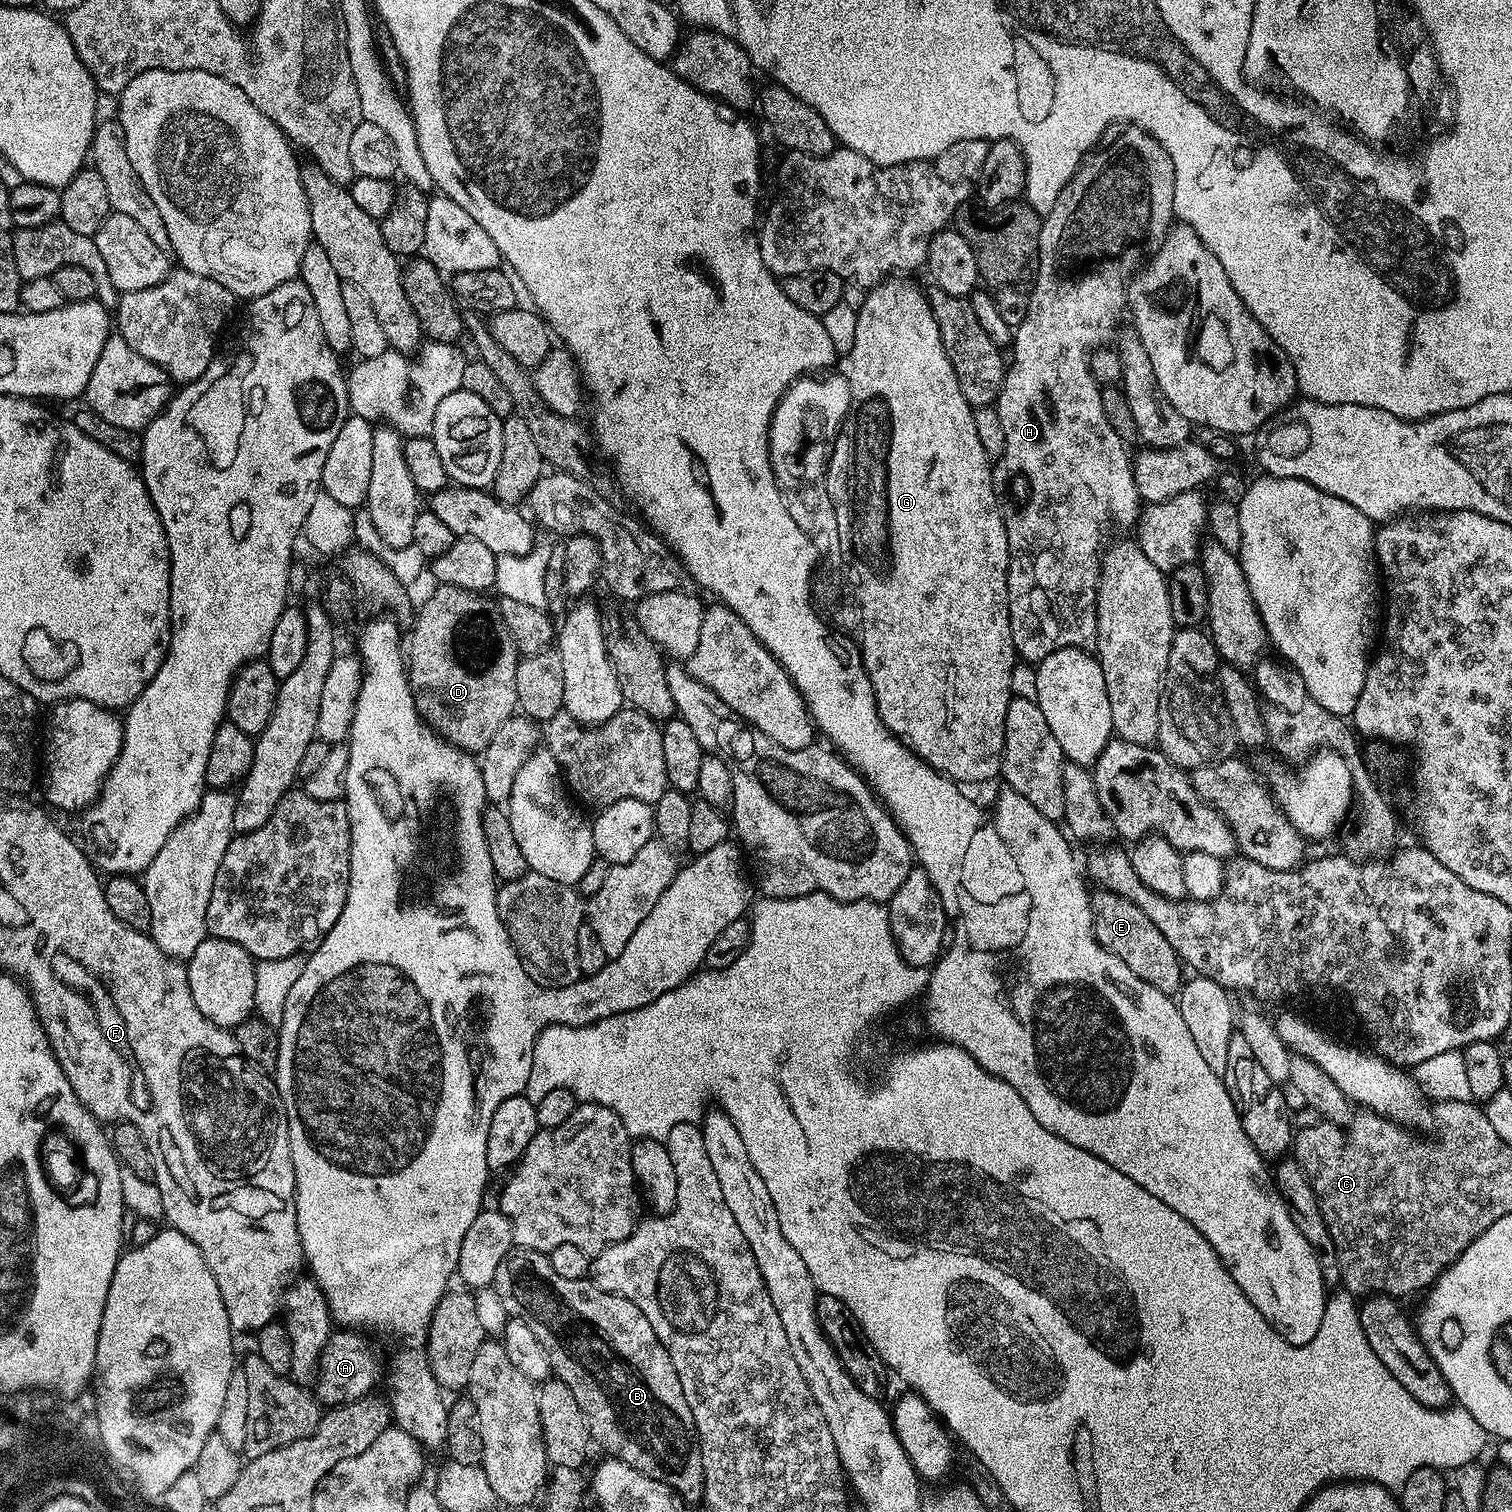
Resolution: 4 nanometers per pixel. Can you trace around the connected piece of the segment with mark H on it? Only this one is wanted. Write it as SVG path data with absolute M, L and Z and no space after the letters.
M1120 122L1107 128L1099 145L1093 148L1084 157L1079 168L1073 171L1071 182L1058 194L1054 206L1043 217L1040 226L1040 264L1036 267L1034 283L1031 285L1033 288L1030 288L1026 322L1022 322L1020 327L1015 329L1014 343L1010 348L1010 363L1004 373L1004 385L994 405L997 416L1001 420L1002 430L1005 431L1005 450L995 461L992 469L992 483L995 484L997 493L1002 494L1002 511L1008 539L1008 613L1012 641L1016 647L1017 657L1021 661L1039 662L1060 648L1087 649L1095 641L1096 591L1100 585L1102 559L1100 527L1104 524L1104 511L1112 507L1118 515L1125 516L1129 522L1135 521L1140 515L1142 501L1132 474L1130 452L1128 456L1119 434L1108 425L1108 416L1104 413L1104 400L1100 397L1102 388L1091 374L1089 355L1093 349L1109 343L1112 327L1116 324L1116 315L1123 308L1125 311L1128 304L1129 283L1138 265L1145 259L1144 247L1151 240L1159 242L1168 235L1169 227L1174 220L1175 185L1174 162L1170 162L1170 154L1166 154L1166 150L1160 147L1159 142L1145 128L1140 128L1131 122Z

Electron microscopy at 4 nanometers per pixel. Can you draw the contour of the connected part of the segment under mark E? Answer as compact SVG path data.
M1096 890L1091 893L1092 901L1092 935L1106 951L1113 952L1126 966L1130 966L1130 974L1142 978L1142 982L1150 982L1154 990L1162 990L1169 994L1179 993L1182 985L1180 968L1182 961L1180 955L1166 942L1162 930L1134 906L1126 898L1113 892Z

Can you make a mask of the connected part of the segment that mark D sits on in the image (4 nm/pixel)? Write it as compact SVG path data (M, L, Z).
M442 584L433 587L433 592L429 594L428 601L420 608L420 613L416 616L416 625L412 628L412 649L406 652L406 671L408 673L408 685L412 687L412 705L420 715L420 719L432 729L436 735L448 740L455 748L460 748L464 752L479 754L484 751L486 746L490 746L490 738L498 734L502 727L502 722L506 722L517 711L516 703L516 675L518 666L522 659L522 653L516 646L516 640L510 634L510 630L502 622L500 609L495 603L492 604L484 594L467 592L461 588L455 588L449 584Z

